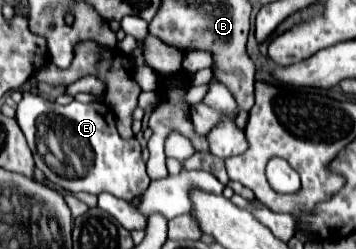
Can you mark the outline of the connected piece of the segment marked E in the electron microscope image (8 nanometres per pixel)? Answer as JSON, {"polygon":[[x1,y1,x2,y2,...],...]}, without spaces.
{"polygon":[[23,92,23,100,17,104,17,122,27,138,27,144,33,152,35,166,55,184,69,192,89,192,89,194,101,194,109,192,117,198,123,198,131,202,135,196,143,194,149,186,149,176,145,172,145,162,141,160,141,146,133,140,123,140,115,126,115,114,111,114,111,108,105,102,77,102,73,100,67,106,61,106,57,102,49,102,33,92]]}

